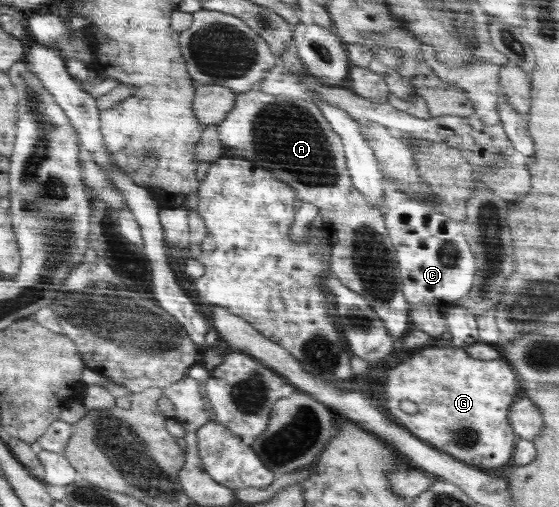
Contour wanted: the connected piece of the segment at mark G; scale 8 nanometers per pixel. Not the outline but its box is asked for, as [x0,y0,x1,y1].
[385,347,519,467]

